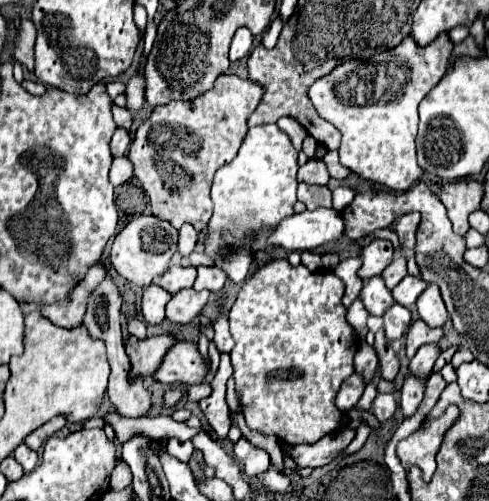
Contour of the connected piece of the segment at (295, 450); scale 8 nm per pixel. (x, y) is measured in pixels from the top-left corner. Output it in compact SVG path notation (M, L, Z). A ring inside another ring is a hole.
M341 429L333 435L325 435L313 445L285 445L284 450L299 467L321 467L331 463L339 451L343 451L355 437L353 429Z

